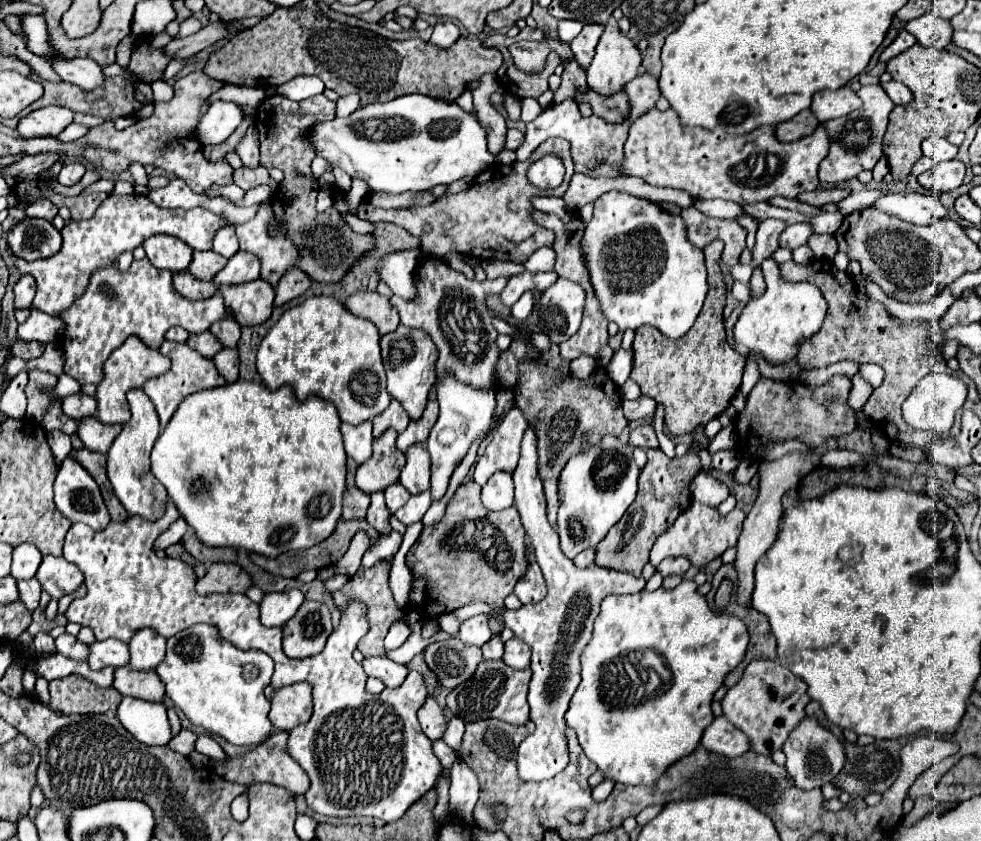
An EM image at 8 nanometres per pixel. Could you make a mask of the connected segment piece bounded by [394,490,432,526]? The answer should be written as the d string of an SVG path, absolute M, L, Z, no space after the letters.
M422 492L422 494L416 494L416 496L410 496L410 500L394 514L402 524L412 524L412 522L418 522L422 520L422 516L426 514L426 510L430 508L432 504L432 498L430 498L430 492Z

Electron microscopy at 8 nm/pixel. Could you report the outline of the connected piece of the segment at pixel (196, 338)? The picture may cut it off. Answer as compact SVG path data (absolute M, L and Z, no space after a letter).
M200 332L200 334L192 334L186 344L190 348L194 348L196 352L200 352L204 358L214 358L216 352L220 352L224 346L216 340L216 336L212 336L212 332Z

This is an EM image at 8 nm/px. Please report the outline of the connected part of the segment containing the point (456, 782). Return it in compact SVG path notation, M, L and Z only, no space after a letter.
M456 758L450 772L450 812L460 816L464 822L472 822L472 810L478 802L478 778L476 774Z

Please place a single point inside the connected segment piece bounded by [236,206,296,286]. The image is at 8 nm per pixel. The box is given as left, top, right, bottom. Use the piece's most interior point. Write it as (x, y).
(276, 254)

